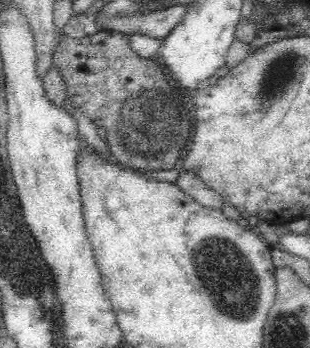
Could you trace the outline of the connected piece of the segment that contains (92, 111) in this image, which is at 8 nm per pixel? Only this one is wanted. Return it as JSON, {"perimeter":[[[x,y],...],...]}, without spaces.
{"perimeter":[[[110,29],[81,38],[69,37],[60,30],[60,37],[60,42],[54,49],[52,65],[60,71],[67,88],[67,97],[74,104],[73,108],[81,109],[97,126],[97,134],[107,143],[112,157],[122,167],[134,171],[170,170],[177,167],[193,137],[191,109],[183,103],[183,97],[188,98],[189,95],[175,81],[167,81],[169,75],[165,75],[156,57],[139,56],[131,48],[129,37]]]}

